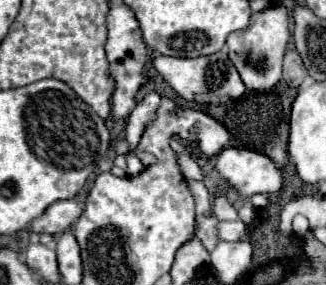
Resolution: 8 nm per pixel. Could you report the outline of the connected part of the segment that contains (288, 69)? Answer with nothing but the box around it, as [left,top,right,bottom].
[283,49,307,87]

